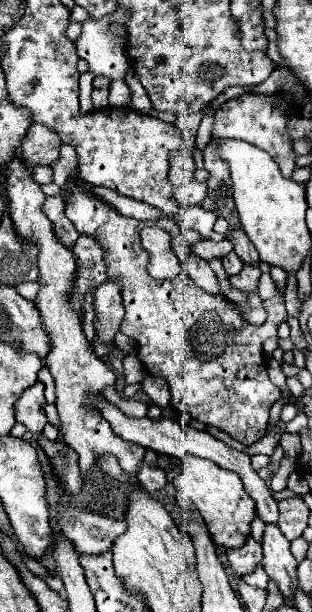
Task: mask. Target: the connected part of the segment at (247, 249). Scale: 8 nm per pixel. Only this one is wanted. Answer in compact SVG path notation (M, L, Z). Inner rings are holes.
M238 226L234 228L234 232L230 234L230 240L234 242L234 252L240 256L240 260L248 266L258 266L260 264L260 256L254 248L254 244L250 242L250 238L246 238L244 230Z

